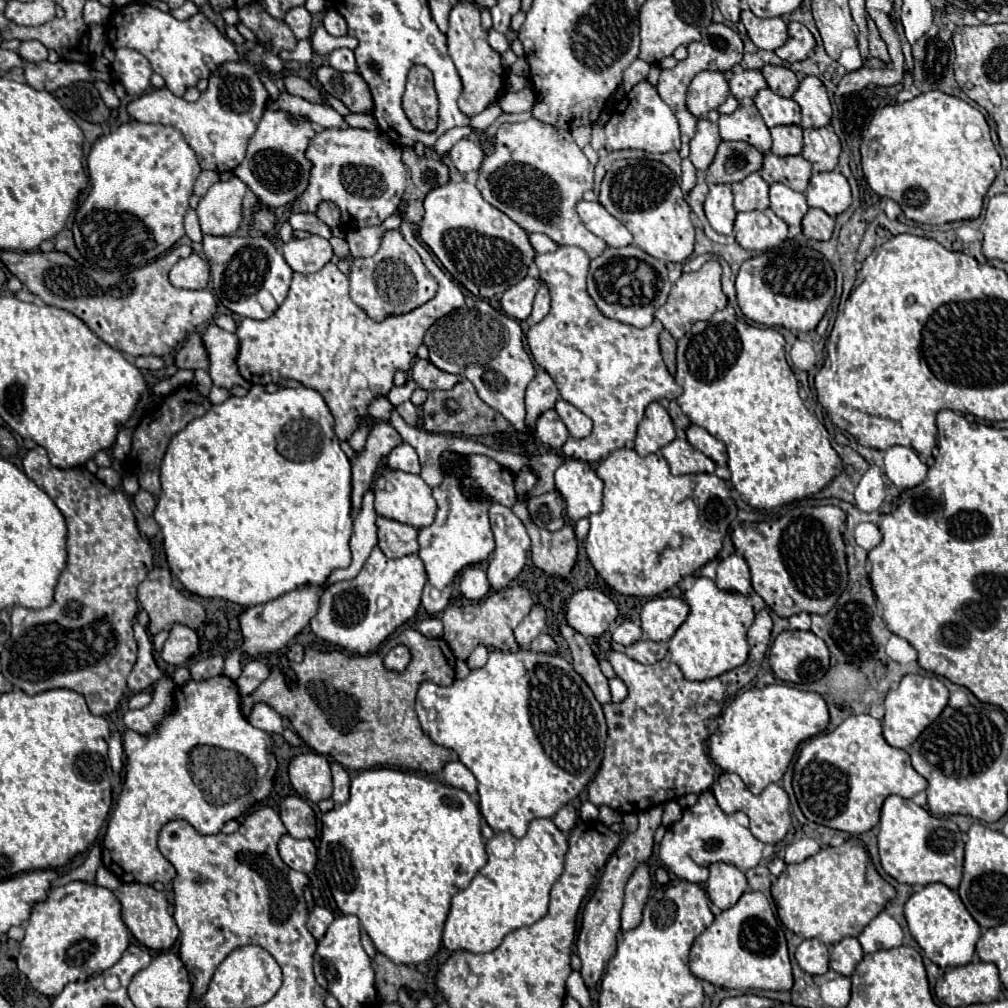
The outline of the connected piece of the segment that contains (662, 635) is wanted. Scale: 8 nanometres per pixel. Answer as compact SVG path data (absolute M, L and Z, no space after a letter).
M652 598L644 604L640 620L642 632L654 642L666 642L686 620L690 608L682 598Z

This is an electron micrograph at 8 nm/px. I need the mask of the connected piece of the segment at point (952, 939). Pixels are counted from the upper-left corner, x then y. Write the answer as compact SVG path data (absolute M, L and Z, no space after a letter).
M928 884L910 896L904 906L904 914L914 940L924 950L926 958L930 958L934 964L938 964L940 968L950 968L964 966L972 960L974 946L982 930L962 904L956 890L950 890L944 884Z

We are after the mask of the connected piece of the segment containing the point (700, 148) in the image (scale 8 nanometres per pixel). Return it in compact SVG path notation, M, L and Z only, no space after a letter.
M700 118L696 124L696 134L690 140L690 160L696 166L696 170L704 172L710 166L720 142L722 138L718 134L716 124L708 118Z

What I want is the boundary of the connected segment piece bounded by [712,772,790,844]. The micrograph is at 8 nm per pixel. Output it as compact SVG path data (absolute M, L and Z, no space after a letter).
M722 772L718 776L718 780L714 782L714 786L712 786L712 792L714 792L714 796L716 796L716 800L718 800L718 804L724 812L732 814L736 810L742 810L750 818L750 830L760 842L776 844L786 836L786 832L790 828L790 812L788 812L790 798L788 798L788 794L782 786L770 784L762 794L756 796L746 788L746 784L742 782L742 778L738 774Z

